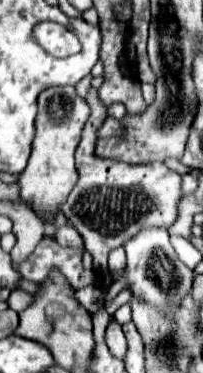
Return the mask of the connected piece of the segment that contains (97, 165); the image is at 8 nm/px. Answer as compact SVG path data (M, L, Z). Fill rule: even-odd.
M91 87L87 95L91 115L85 123L83 137L75 153L79 181L71 191L69 199L65 201L63 213L83 237L85 249L93 255L93 269L97 273L105 273L109 251L123 247L131 237L135 237L145 227L171 227L175 223L177 205L183 193L181 193L181 175L165 167L161 161L129 165L123 161L103 159L95 155L97 129L107 119L107 107L99 99L97 92L97 89Z

